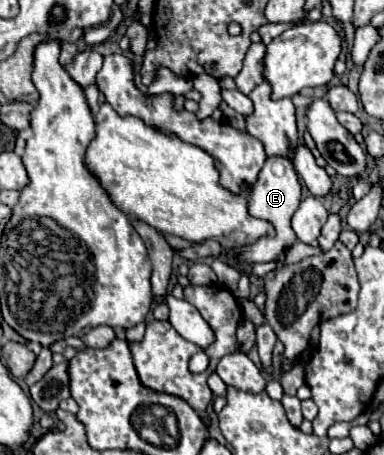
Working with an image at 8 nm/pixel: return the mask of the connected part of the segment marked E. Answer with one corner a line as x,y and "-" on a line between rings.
268,156
264,168
260,170
256,186
252,190
252,196
248,200
248,212
252,216
256,216
256,218
264,218
264,220
272,222
274,228
276,228
276,236
274,238
260,238
256,244
252,244
248,248
242,248
242,250
232,250
228,254
230,264
242,268
244,264
266,262
266,260
276,258
284,248
288,248
288,246
292,246
296,242
296,236
294,236
292,226
290,226
290,218
296,212
296,208
300,206
300,200
302,200
300,190
302,190
302,184
300,184
300,178
298,178
292,162
288,162
288,158
272,158
272,156

